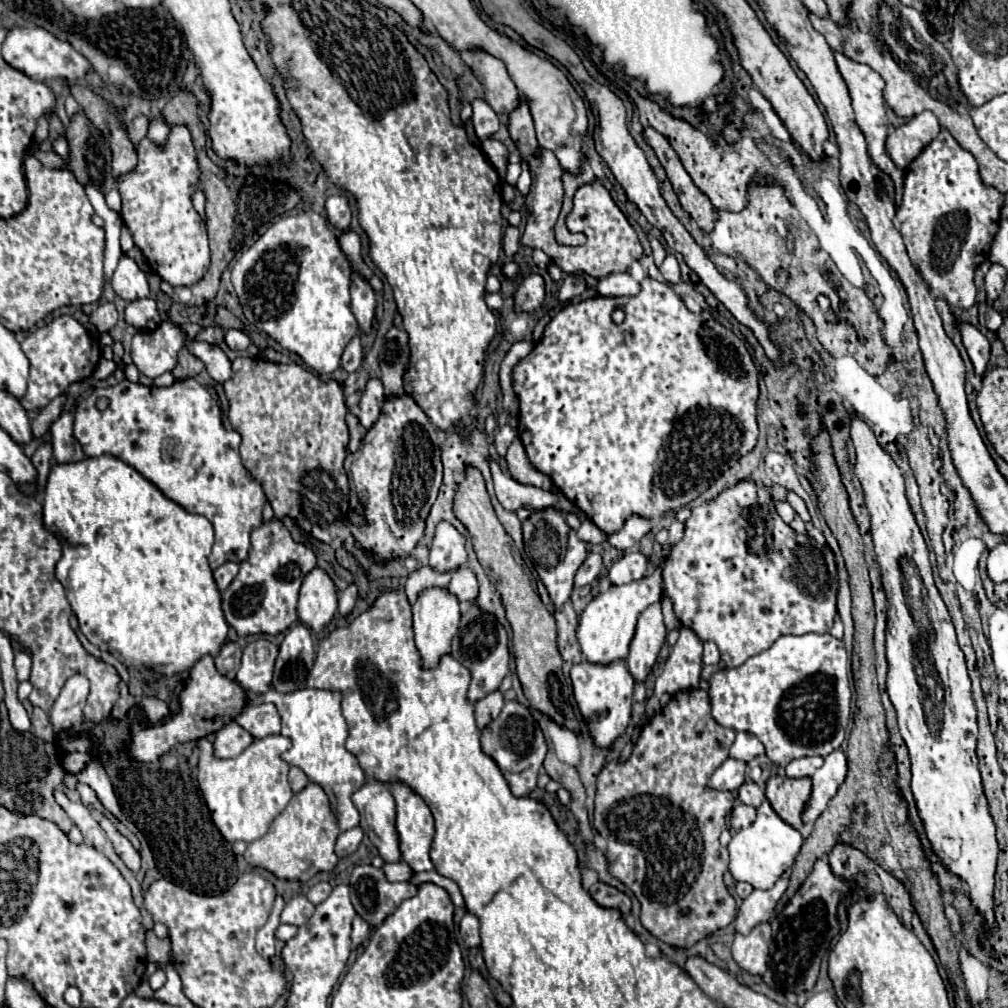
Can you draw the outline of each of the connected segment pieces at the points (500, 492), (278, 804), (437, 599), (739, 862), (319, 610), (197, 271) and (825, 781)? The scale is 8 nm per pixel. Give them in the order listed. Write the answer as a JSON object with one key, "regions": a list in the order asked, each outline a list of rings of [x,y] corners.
{"regions":[[[[490,461],[490,469],[494,477],[495,495],[506,511],[518,511],[522,507],[526,507],[528,511],[542,511],[558,505],[556,493],[514,481],[508,473],[500,471],[496,461]]],[[[268,735],[264,739],[256,739],[242,755],[234,759],[216,759],[212,755],[212,743],[206,739],[200,739],[198,747],[200,791],[222,837],[230,843],[250,843],[264,837],[270,823],[284,811],[284,807],[292,799],[292,789],[288,783],[290,765],[280,757],[286,749],[290,749],[290,739],[284,735]]],[[[438,587],[428,589],[412,605],[412,611],[414,611],[414,639],[416,639],[416,649],[420,653],[420,665],[422,669],[434,669],[438,667],[440,659],[450,653],[452,637],[458,631],[460,623],[458,599],[454,599],[454,595],[450,595],[448,589],[438,589]]],[[[764,801],[758,807],[756,821],[746,829],[736,831],[730,845],[728,845],[730,871],[736,881],[746,881],[754,889],[770,889],[780,879],[780,875],[786,869],[790,869],[790,865],[794,863],[794,859],[802,847],[802,841],[804,841],[804,837],[800,835],[800,831],[790,827],[786,821],[782,821],[774,813],[770,803]]],[[[316,567],[314,571],[310,571],[310,575],[306,575],[302,583],[298,599],[298,617],[312,631],[320,633],[334,619],[336,609],[338,609],[336,585],[326,575],[326,571]]],[[[184,125],[172,127],[166,147],[160,151],[150,139],[142,139],[136,147],[138,165],[130,175],[118,181],[122,195],[122,219],[130,227],[136,247],[144,253],[150,267],[172,287],[192,287],[202,279],[210,265],[210,249],[206,223],[192,207],[190,195],[198,187],[200,171],[192,135]]],[[[842,749],[832,751],[824,759],[824,765],[812,777],[812,797],[802,815],[804,823],[812,823],[820,817],[820,813],[826,809],[828,801],[836,795],[838,787],[842,785],[846,773],[848,773],[848,767],[846,767],[844,751]]]]}

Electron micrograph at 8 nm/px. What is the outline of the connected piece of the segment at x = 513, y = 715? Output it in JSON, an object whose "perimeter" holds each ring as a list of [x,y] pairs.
{"perimeter":[[[506,701],[498,719],[494,719],[482,731],[480,743],[482,743],[482,751],[488,757],[492,757],[496,761],[496,765],[500,767],[504,779],[510,785],[510,791],[516,797],[526,797],[536,787],[536,777],[538,777],[538,771],[546,757],[546,739],[538,727],[538,723],[534,721],[534,717],[530,715],[530,711],[524,705],[520,705],[518,701]]]}

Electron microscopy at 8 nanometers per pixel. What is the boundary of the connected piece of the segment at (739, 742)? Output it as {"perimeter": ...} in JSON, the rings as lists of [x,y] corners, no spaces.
{"perimeter":[[[744,731],[736,735],[736,741],[730,747],[730,757],[732,759],[738,759],[738,761],[744,761],[744,763],[752,761],[754,757],[758,757],[762,753],[764,753],[762,743],[754,735],[744,733]]]}

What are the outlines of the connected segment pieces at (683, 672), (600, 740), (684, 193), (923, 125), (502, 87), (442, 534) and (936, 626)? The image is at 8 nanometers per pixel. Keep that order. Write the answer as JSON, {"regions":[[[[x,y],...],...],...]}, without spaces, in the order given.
{"regions":[[[[682,627],[676,645],[670,651],[670,657],[664,665],[662,675],[655,681],[654,692],[647,699],[644,718],[649,720],[661,710],[660,698],[662,693],[678,693],[684,689],[696,689],[700,685],[702,671],[702,641],[694,631]]],[[[582,661],[582,663],[572,667],[570,679],[572,679],[576,705],[578,705],[582,717],[588,725],[588,731],[594,739],[594,745],[600,749],[610,747],[618,737],[622,737],[622,733],[626,731],[626,727],[630,723],[634,679],[628,673],[624,661],[622,663],[610,663],[606,667]]],[[[648,127],[644,131],[644,139],[652,145],[656,157],[660,159],[662,167],[666,169],[666,175],[668,175],[676,195],[680,197],[684,211],[698,223],[698,227],[702,231],[710,233],[716,223],[716,211],[714,211],[710,199],[694,185],[694,181],[690,179],[690,175],[682,167],[676,151],[670,147],[670,143],[666,141],[664,135],[660,135],[658,131]]],[[[924,111],[920,115],[914,115],[904,125],[892,129],[886,137],[886,155],[894,161],[898,169],[906,169],[914,157],[920,155],[920,151],[936,139],[940,133],[938,119]]],[[[470,51],[470,55],[462,55],[462,59],[482,83],[486,101],[496,113],[510,113],[518,107],[518,89],[500,59],[494,59],[492,55],[482,55],[482,51]]],[[[438,523],[436,537],[430,547],[430,567],[438,573],[456,571],[466,563],[462,535],[450,523]]],[[[850,413],[850,439],[856,449],[856,463],[854,475],[858,477],[864,503],[870,511],[870,535],[874,541],[874,553],[878,557],[880,573],[882,573],[882,587],[888,597],[888,621],[886,621],[886,659],[888,659],[888,677],[886,687],[890,701],[898,713],[898,727],[902,739],[910,751],[912,761],[912,793],[918,805],[918,813],[924,821],[926,835],[932,843],[934,853],[940,861],[964,879],[970,887],[970,897],[974,907],[984,915],[986,925],[994,923],[992,911],[992,891],[994,891],[994,873],[996,873],[996,855],[998,843],[994,835],[994,821],[988,811],[988,803],[982,789],[982,777],[978,771],[976,759],[976,707],[970,689],[970,677],[966,671],[964,653],[958,647],[956,631],[948,609],[934,585],[932,567],[928,561],[928,549],[924,537],[918,529],[910,503],[904,491],[904,477],[892,457],[880,447],[876,441],[874,431],[856,415]]]]}

